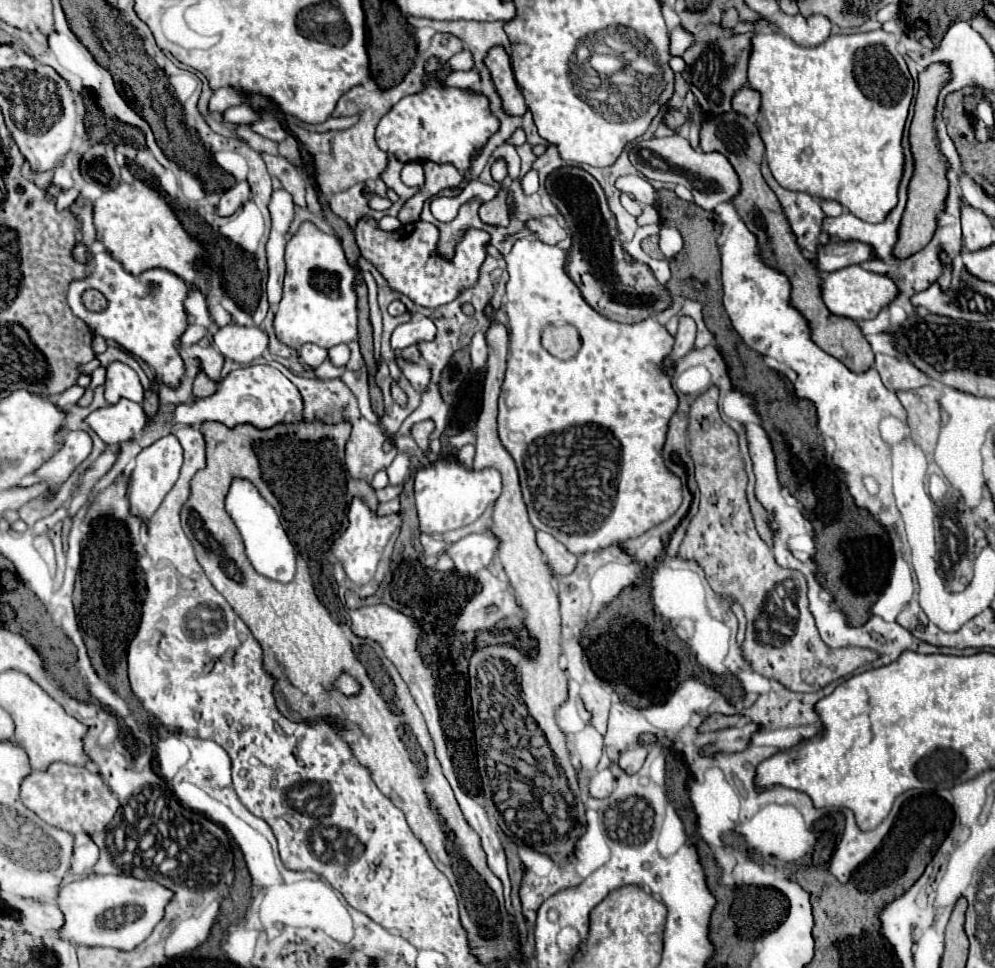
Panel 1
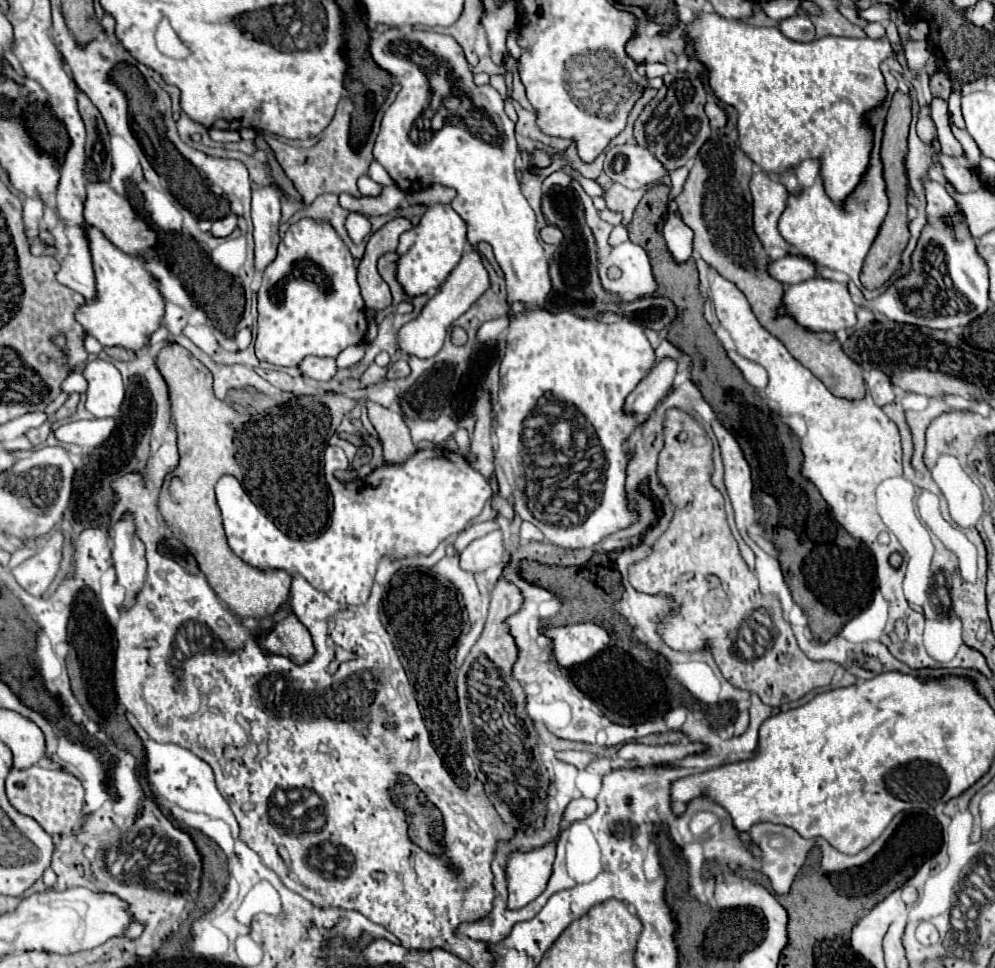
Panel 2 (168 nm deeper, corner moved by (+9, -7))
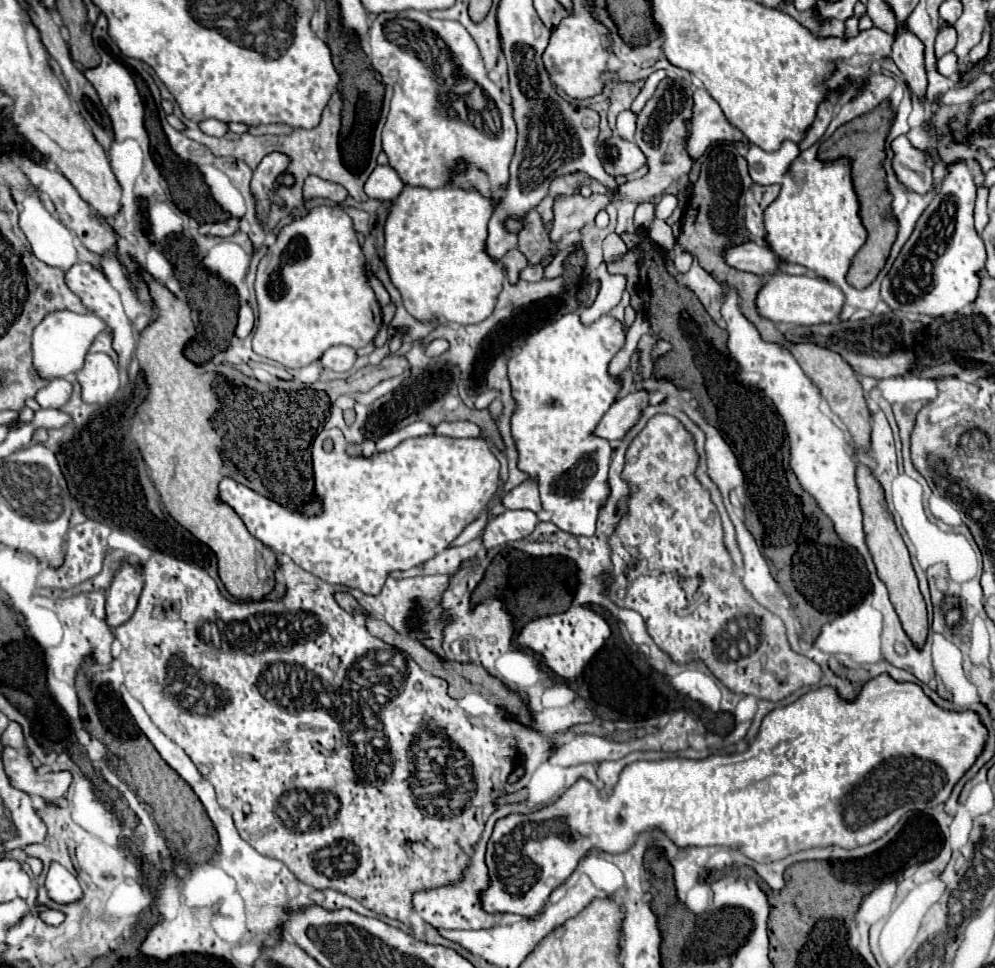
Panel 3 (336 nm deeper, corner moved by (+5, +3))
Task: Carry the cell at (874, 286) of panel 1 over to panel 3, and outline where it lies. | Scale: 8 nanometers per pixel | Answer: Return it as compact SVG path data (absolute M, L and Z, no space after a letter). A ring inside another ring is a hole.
M778 272L774 276L768 276L764 286L758 292L756 306L760 316L782 322L782 324L798 324L798 326L812 326L812 324L828 324L834 322L844 306L844 292L830 284L826 278L820 276L792 276Z

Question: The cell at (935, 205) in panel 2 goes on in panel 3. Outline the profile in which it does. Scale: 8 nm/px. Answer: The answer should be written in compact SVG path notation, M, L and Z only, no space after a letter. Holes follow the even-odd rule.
M906 136L896 138L892 142L892 148L894 148L892 166L894 166L896 174L898 174L898 180L906 188L910 188L910 190L914 190L918 194L930 192L934 160L926 152L914 148Z

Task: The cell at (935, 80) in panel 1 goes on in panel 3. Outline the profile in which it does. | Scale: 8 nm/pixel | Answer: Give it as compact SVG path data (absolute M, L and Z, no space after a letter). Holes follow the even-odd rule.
M884 100L874 110L840 126L826 142L820 144L820 152L818 152L822 160L836 160L840 156L852 158L854 186L856 186L856 192L858 192L858 198L862 204L862 208L860 208L862 222L868 230L868 240L860 248L860 252L854 256L850 272L848 272L848 282L854 288L866 288L874 282L878 272L884 268L890 248L898 236L898 224L892 216L892 194L886 186L886 170L884 170L884 158L886 158L884 142L888 138L892 120L894 120L894 112L890 108L890 100Z

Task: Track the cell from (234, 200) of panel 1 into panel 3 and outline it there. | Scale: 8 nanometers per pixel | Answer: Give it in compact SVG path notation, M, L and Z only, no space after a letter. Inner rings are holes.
M228 218L224 222L214 222L212 228L210 228L210 234L212 236L232 236L238 230L238 224L240 224L238 218Z

